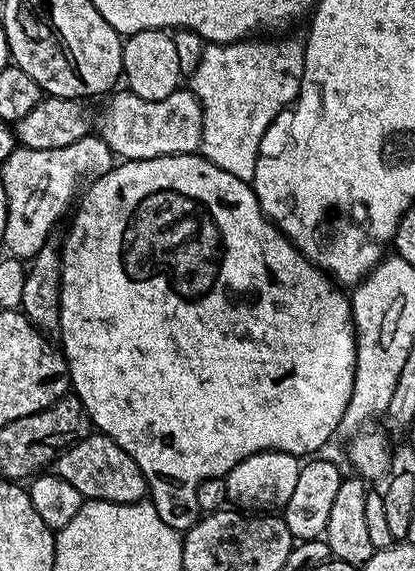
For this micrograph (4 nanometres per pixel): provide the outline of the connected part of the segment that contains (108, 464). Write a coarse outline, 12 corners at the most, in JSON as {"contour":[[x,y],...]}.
{"contour":[[88,435],[51,471],[85,501],[140,503],[149,489],[111,437]]}

